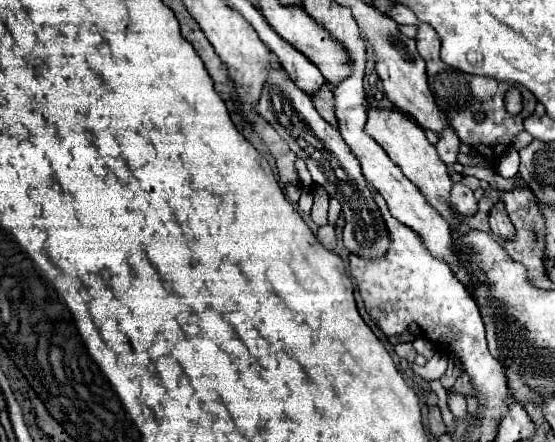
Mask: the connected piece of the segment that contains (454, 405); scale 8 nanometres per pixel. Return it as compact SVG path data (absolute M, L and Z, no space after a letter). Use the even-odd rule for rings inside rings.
M448 393L448 409L452 411L456 421L466 421L468 411L466 411L466 397L460 393Z

